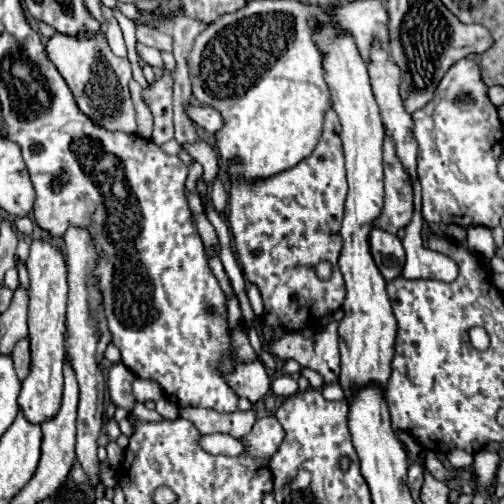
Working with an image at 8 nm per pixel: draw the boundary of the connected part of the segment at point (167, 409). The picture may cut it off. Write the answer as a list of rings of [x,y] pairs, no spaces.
[[[166,397],[155,402],[155,410],[166,420],[175,420],[179,417],[179,408]]]

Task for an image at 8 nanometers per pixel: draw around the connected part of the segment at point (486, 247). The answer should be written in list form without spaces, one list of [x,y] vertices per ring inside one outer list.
[[[470,226],[468,228],[468,248],[474,254],[478,254],[482,260],[490,260],[496,250],[492,232],[484,226]]]

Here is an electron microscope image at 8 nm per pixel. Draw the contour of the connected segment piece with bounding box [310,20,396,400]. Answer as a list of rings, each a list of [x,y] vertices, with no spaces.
[[[310,20],[310,28],[314,44],[322,52],[324,80],[330,90],[332,108],[336,110],[342,122],[340,136],[346,154],[346,178],[350,188],[346,198],[346,214],[340,228],[340,236],[344,240],[340,270],[348,294],[342,306],[344,318],[338,328],[342,362],[338,382],[348,400],[348,396],[352,396],[352,388],[360,388],[360,384],[368,384],[368,380],[376,380],[380,388],[388,384],[388,364],[392,364],[392,344],[396,342],[396,320],[392,316],[390,300],[386,296],[386,280],[382,278],[368,250],[368,232],[372,230],[372,222],[380,214],[384,204],[384,184],[382,184],[384,124],[380,120],[380,108],[376,108],[376,100],[370,88],[366,62],[360,56],[352,36],[340,30],[334,22],[318,24],[316,20]]]

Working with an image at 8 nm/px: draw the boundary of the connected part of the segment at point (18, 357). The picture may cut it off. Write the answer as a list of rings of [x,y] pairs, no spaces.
[[[24,338],[12,350],[12,362],[16,364],[16,374],[20,376],[20,380],[24,380],[30,370],[30,348],[28,346],[30,346],[28,338]]]

